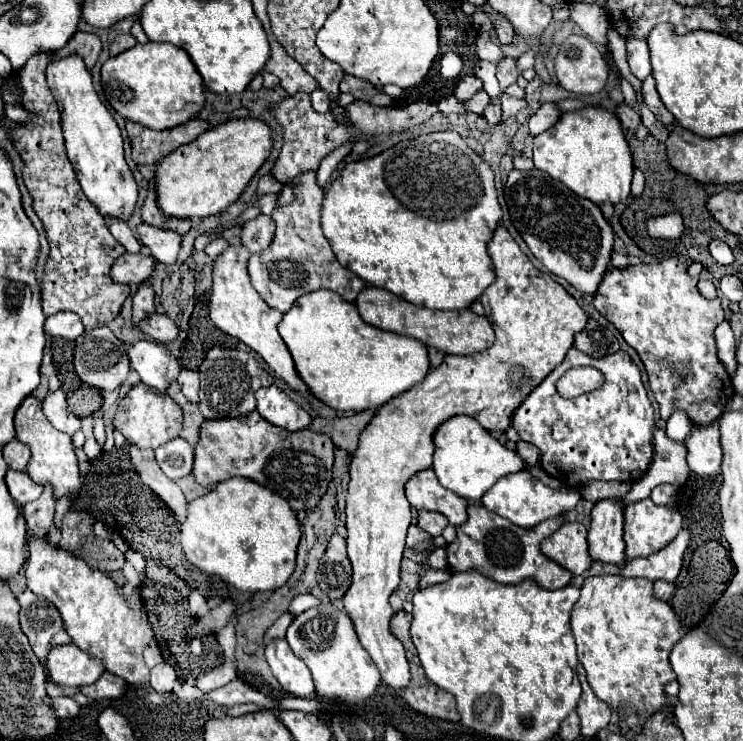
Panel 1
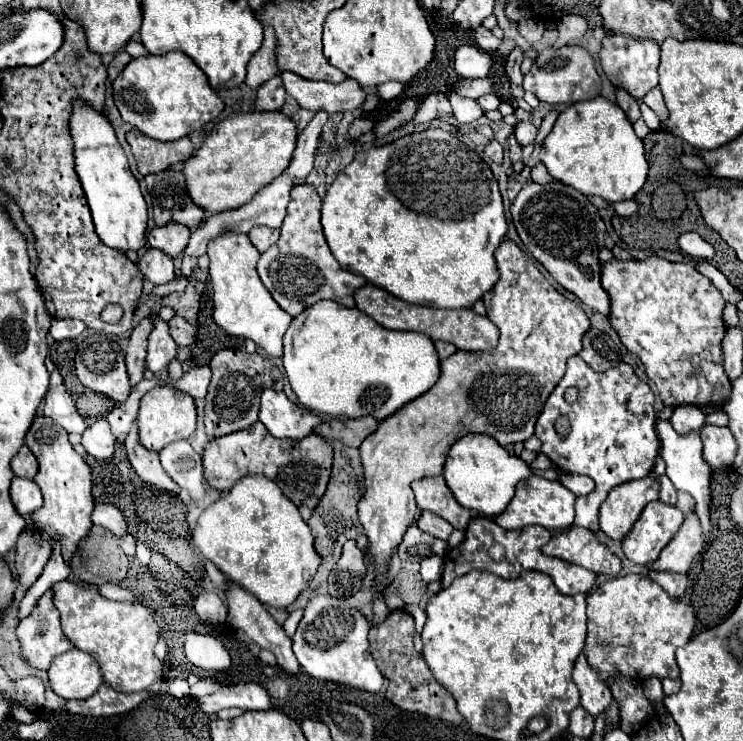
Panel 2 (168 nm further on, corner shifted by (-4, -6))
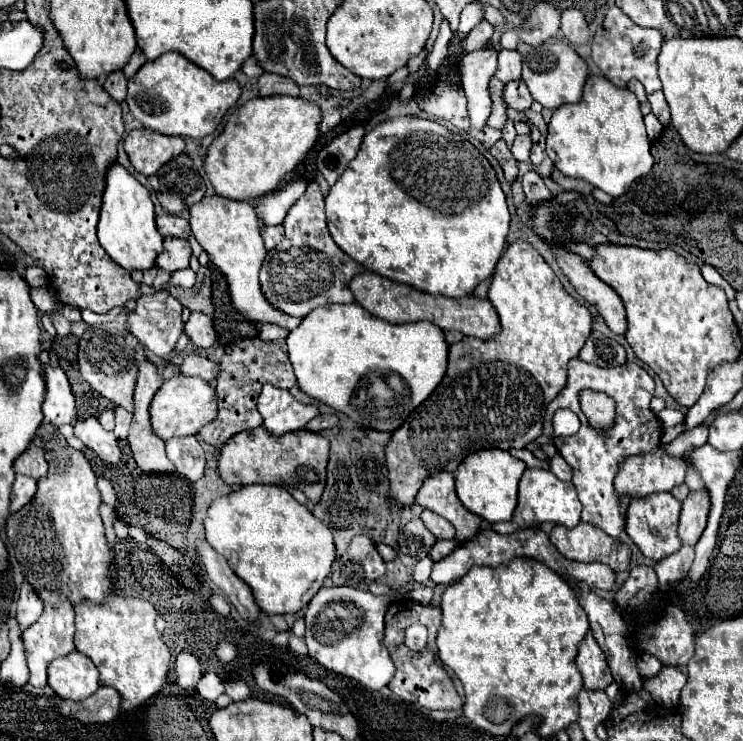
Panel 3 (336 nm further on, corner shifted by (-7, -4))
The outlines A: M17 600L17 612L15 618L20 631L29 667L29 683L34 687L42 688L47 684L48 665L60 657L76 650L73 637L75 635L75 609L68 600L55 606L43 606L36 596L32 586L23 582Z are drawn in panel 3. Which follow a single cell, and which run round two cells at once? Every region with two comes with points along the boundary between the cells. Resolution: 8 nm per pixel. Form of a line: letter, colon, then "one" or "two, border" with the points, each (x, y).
A: two, border (43, 606), (41, 614), (23, 632)

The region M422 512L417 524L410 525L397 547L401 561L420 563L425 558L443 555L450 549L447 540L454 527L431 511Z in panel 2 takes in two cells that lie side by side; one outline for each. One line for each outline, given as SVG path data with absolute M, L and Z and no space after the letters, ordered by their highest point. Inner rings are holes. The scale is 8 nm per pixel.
M422 511L421 517L417 521L417 527L423 531L423 533L428 533L432 537L438 537L442 541L447 541L451 533L453 533L454 527L445 519L438 517L435 513L431 511Z
M415 524L410 525L409 530L405 532L401 545L397 547L397 553L401 561L420 563L425 558L443 555L449 549L447 541L423 533Z

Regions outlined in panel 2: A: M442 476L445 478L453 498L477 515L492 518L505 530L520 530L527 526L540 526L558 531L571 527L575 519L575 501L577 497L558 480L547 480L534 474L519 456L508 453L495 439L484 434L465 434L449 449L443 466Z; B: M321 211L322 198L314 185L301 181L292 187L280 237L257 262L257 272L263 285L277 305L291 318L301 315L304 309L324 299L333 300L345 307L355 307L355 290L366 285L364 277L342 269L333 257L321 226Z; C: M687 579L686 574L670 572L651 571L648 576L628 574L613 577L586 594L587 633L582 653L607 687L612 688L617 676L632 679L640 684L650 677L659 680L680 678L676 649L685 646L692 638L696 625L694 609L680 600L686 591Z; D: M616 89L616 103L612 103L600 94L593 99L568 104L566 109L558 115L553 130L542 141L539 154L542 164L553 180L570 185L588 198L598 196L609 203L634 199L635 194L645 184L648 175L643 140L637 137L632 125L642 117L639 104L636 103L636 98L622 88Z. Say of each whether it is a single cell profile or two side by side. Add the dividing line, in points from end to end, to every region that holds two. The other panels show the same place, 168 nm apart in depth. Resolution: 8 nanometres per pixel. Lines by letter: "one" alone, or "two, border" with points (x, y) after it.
A: two, border (534, 474), (522, 479), (515, 486), (514, 495), (506, 507), (492, 518)
B: one
C: two, border (647, 576), (671, 597), (679, 598)
D: two, border (615, 104), (624, 113), (632, 123)

